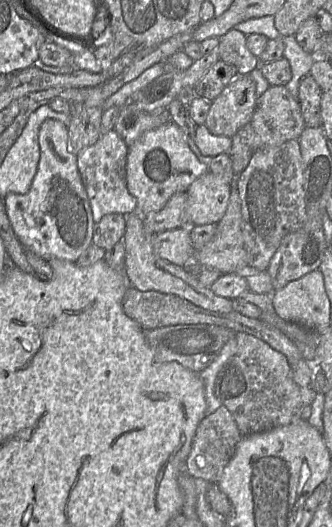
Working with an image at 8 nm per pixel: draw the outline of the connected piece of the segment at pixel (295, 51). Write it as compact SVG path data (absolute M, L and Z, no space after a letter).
M285 36L282 41L284 43L283 58L289 61L292 72L292 78L285 87L298 100L300 81L310 73L316 55L305 52L297 43L295 36Z

